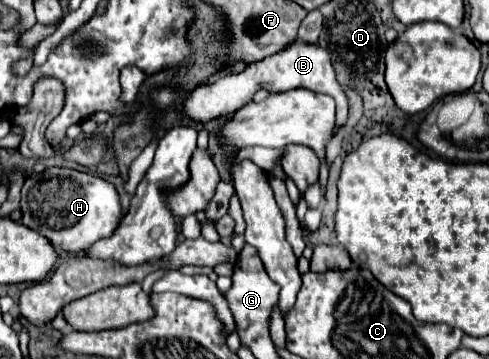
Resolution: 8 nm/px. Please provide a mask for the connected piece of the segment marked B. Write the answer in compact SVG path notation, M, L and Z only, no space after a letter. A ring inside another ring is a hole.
M296 39L292 43L292 47L286 47L284 51L278 51L272 57L264 57L260 61L254 61L254 63L246 65L246 69L242 73L222 77L212 85L198 87L198 89L190 91L188 97L186 97L186 105L184 105L184 115L190 117L196 123L206 123L208 119L214 119L218 115L234 113L240 107L244 107L254 97L254 93L262 87L268 89L270 93L282 93L282 91L290 91L290 89L296 89L296 87L310 89L314 93L326 93L326 95L334 97L334 101L336 101L336 109L338 109L336 127L346 123L348 97L346 97L344 89L340 87L340 83L336 81L334 67L330 63L328 51L324 51L322 47L316 47L316 45L304 45L300 39Z

